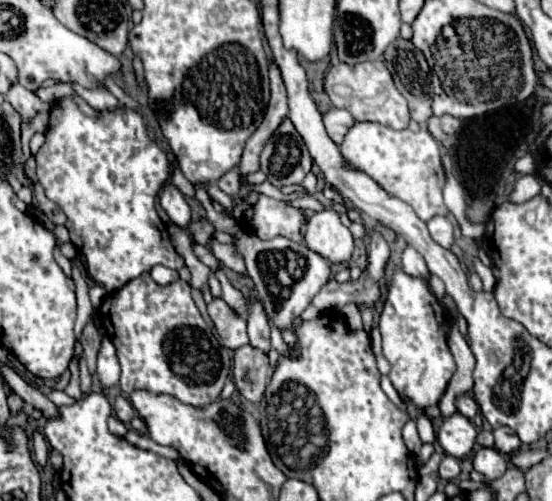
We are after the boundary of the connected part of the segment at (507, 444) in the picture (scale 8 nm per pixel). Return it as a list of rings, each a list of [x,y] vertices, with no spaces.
[[[498,427],[498,429],[494,429],[494,441],[496,441],[496,449],[500,451],[500,453],[514,453],[514,451],[518,451],[520,449],[520,441],[518,441],[518,435],[510,429],[510,427]]]

